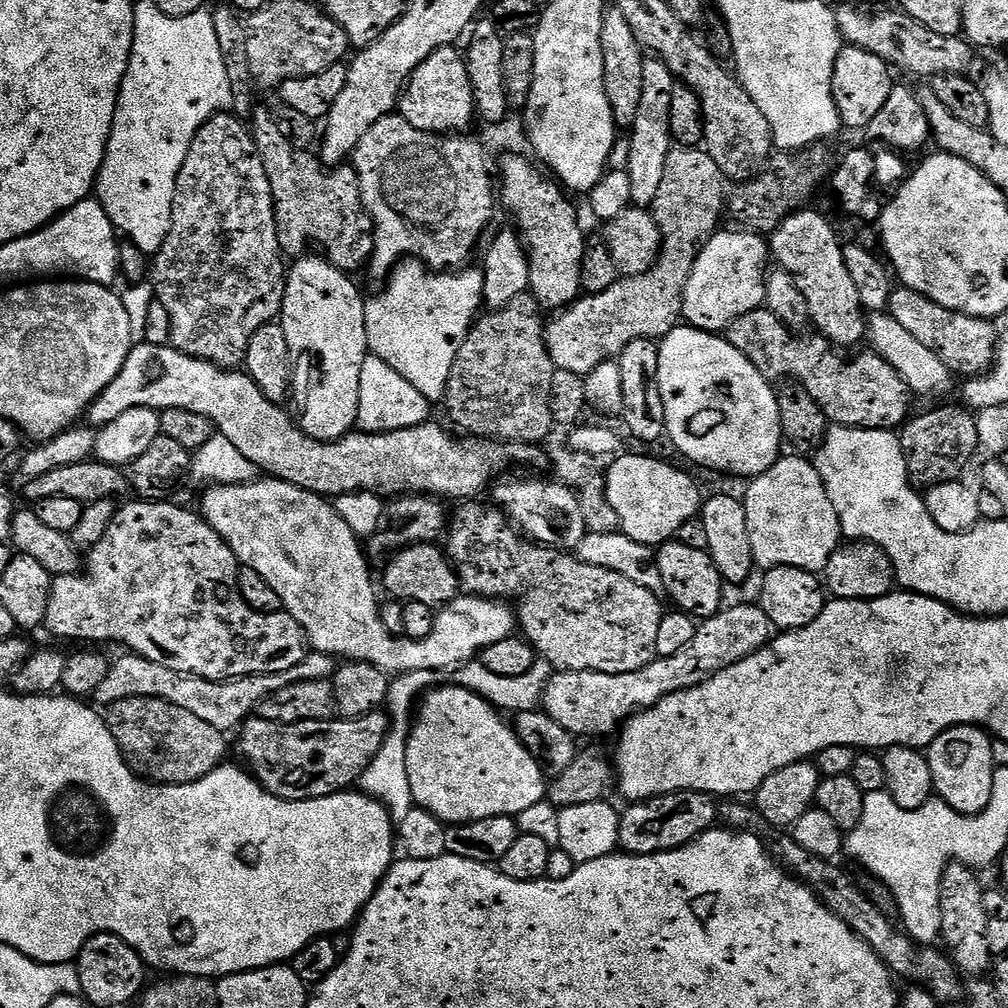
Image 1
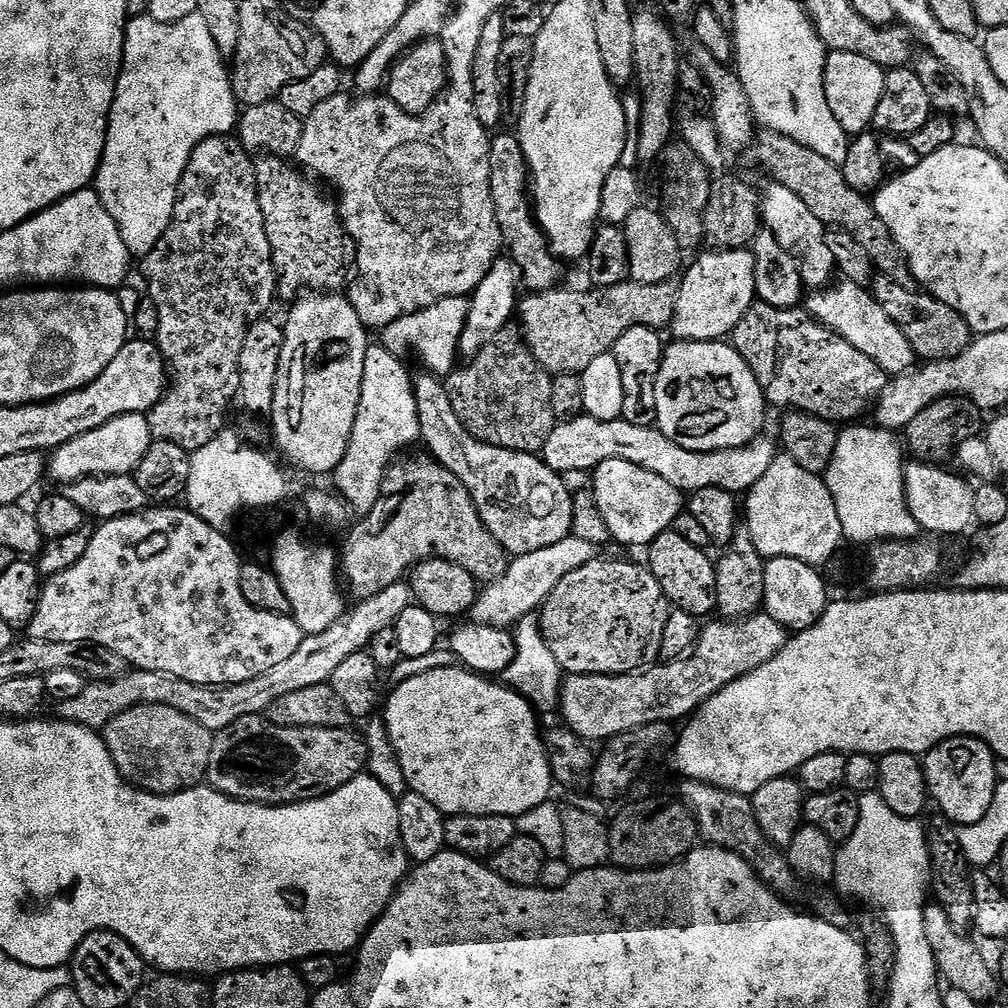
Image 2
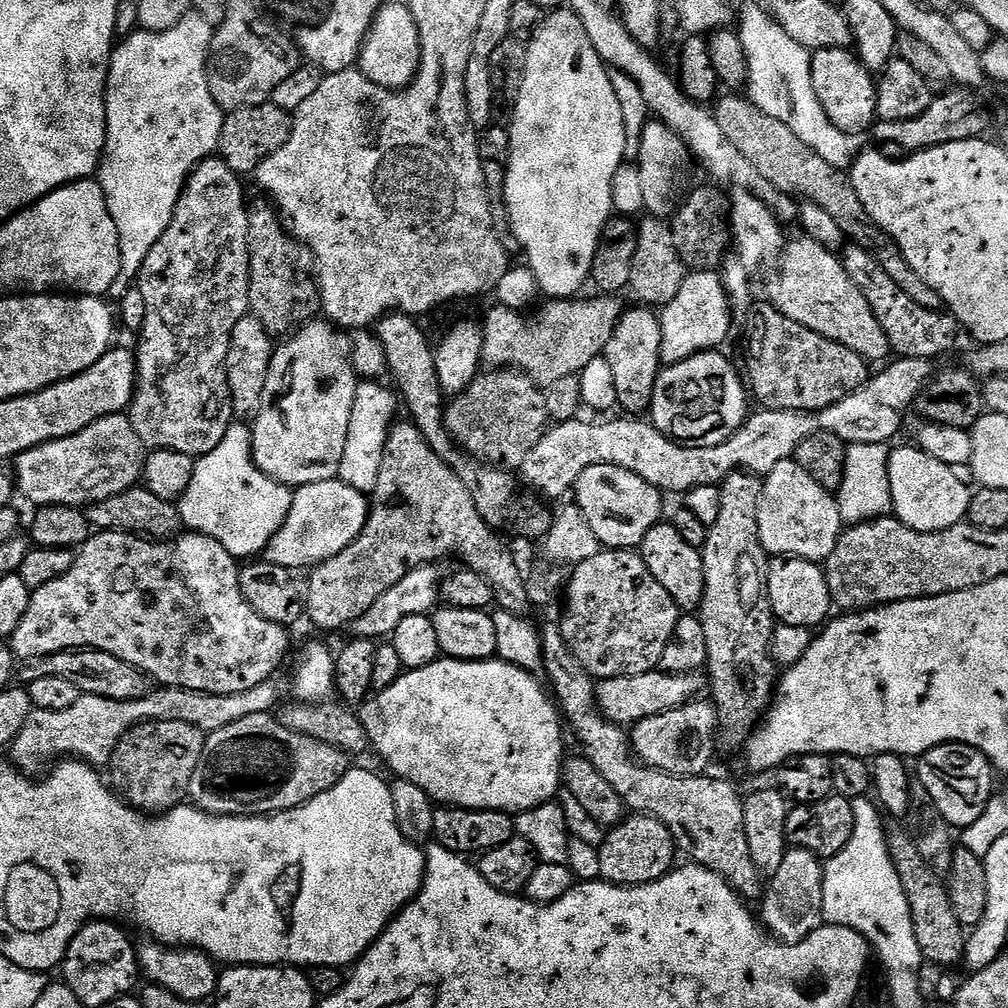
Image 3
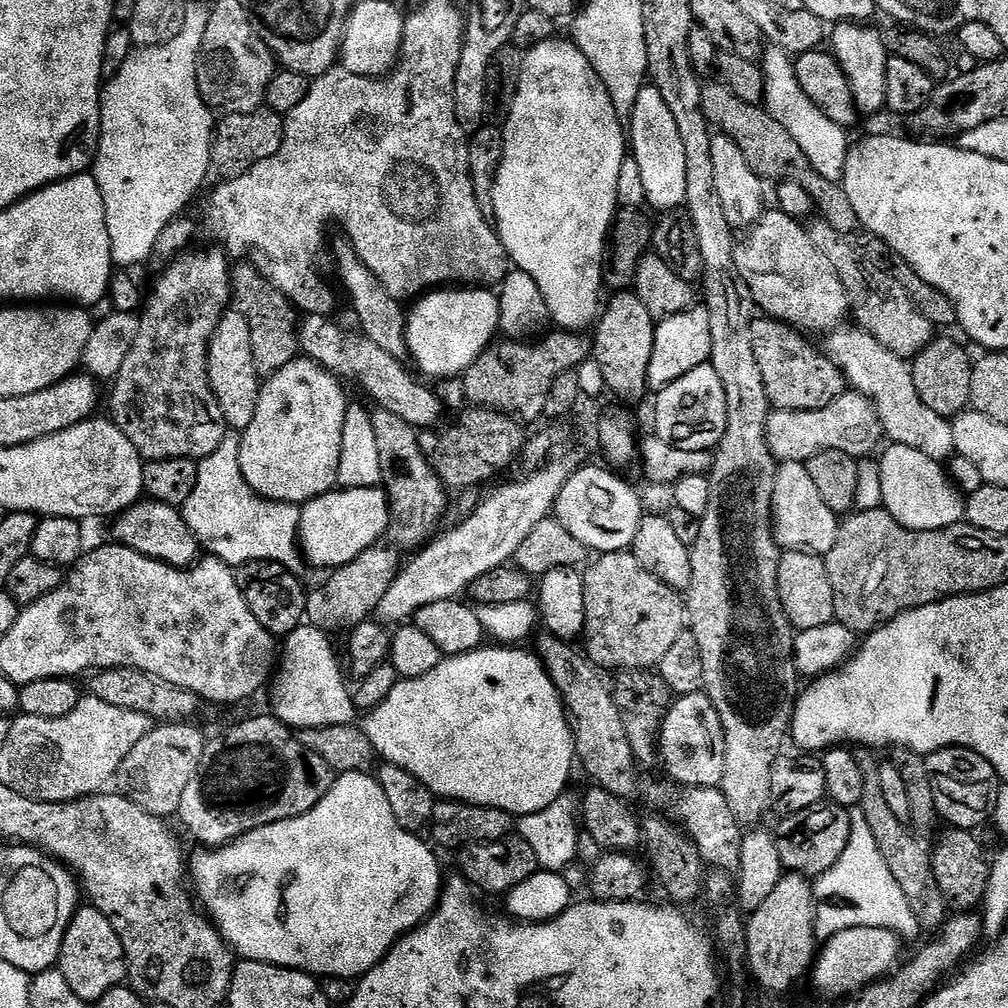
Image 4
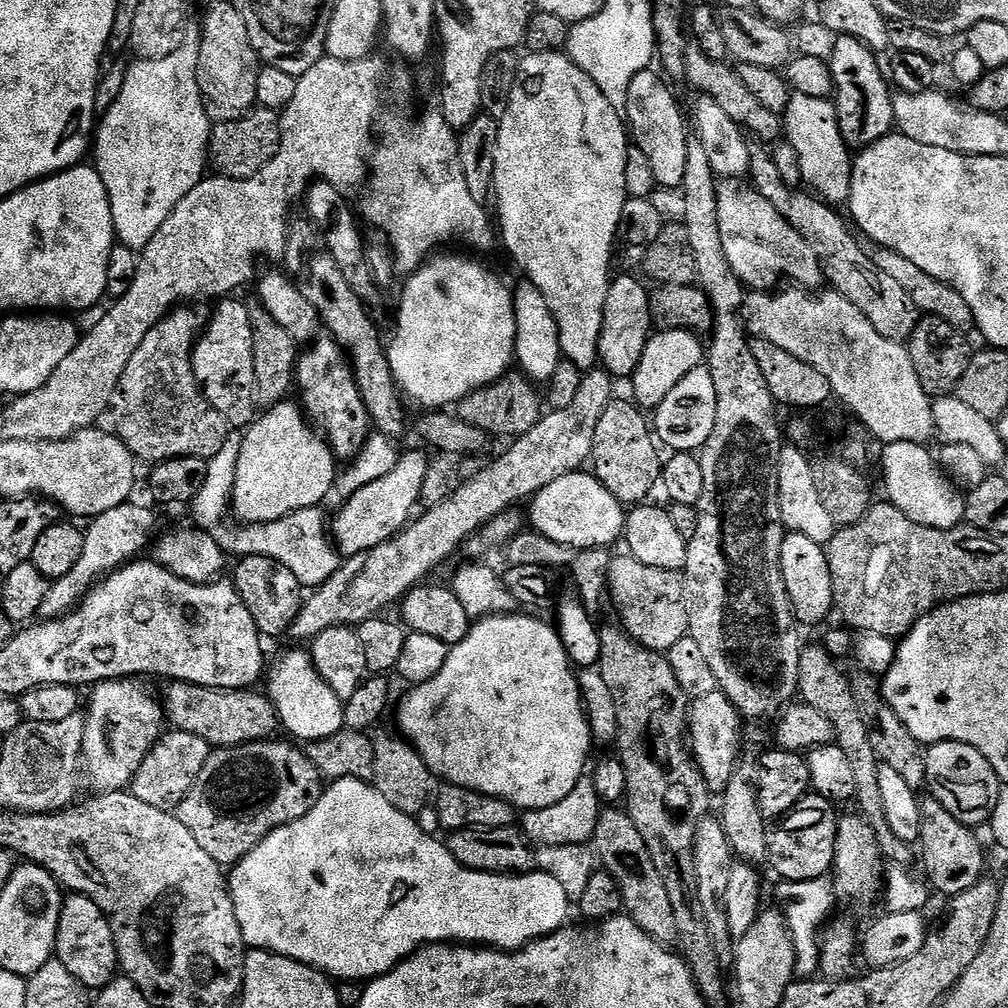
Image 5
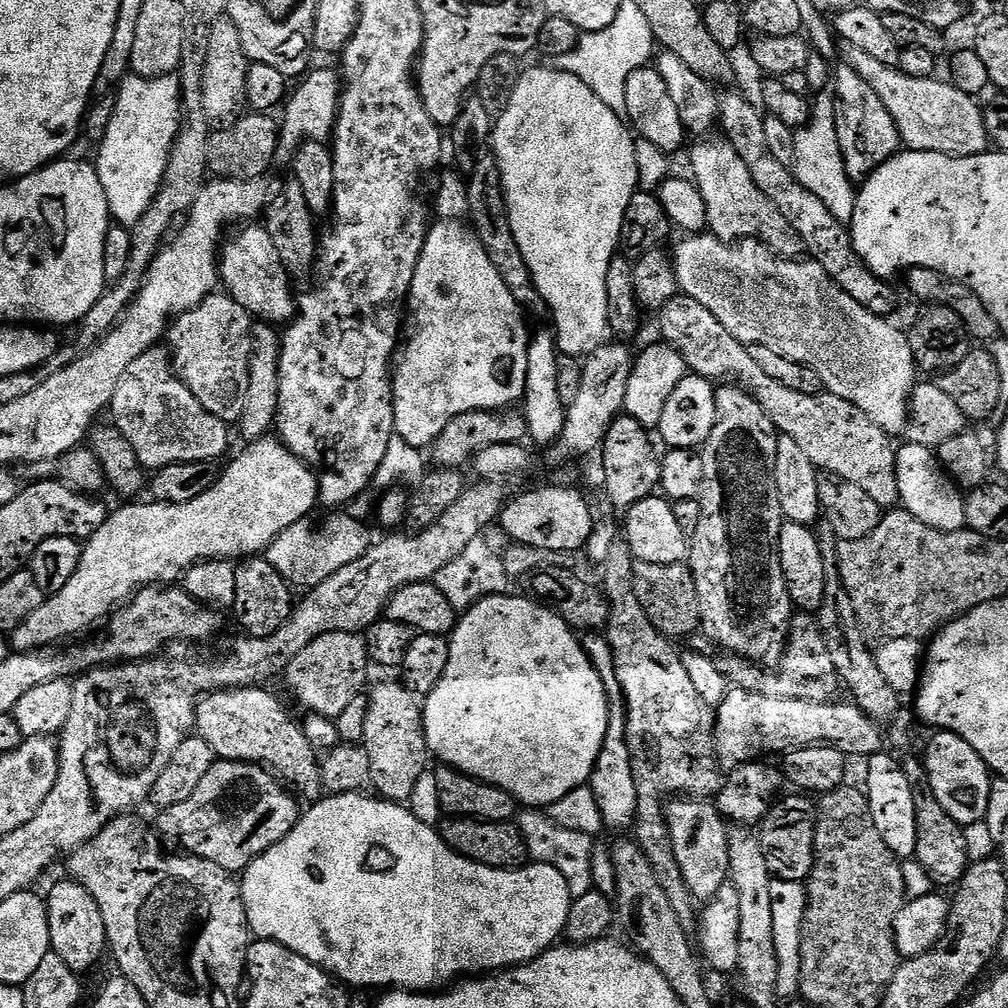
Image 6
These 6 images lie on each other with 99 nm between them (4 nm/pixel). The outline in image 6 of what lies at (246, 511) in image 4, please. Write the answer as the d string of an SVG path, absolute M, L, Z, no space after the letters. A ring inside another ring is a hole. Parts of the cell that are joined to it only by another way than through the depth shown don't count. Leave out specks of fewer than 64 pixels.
M334 514L330 522L316 529L312 525L311 519L294 522L274 542L266 549L266 558L278 574L287 580L293 589L311 590L316 588L330 574L338 574L342 566L350 566L350 562L358 562L362 554L366 554L374 543L374 537L368 533L367 528L360 520L355 520L352 516L340 516L344 514Z

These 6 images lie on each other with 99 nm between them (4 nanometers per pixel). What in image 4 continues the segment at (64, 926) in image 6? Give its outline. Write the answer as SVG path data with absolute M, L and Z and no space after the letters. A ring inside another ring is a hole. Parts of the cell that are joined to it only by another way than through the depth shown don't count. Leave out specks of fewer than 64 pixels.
M91 906L77 908L64 935L58 971L67 978L74 991L89 1002L98 1002L128 980L128 959L122 938L118 938L118 930L114 930L110 918L106 918L102 910Z

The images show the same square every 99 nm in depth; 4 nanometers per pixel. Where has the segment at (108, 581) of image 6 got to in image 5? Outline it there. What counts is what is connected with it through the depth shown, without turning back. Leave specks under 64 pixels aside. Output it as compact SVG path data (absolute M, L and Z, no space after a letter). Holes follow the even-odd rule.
M288 403L271 405L265 411L268 413L253 420L243 433L230 505L239 521L274 522L298 510L323 505L323 500L332 496L338 461L327 441L308 423L301 405ZM127 502L115 506L101 516L93 519L84 532L82 558L74 565L74 570L62 578L51 581L46 599L40 607L40 616L45 619L55 619L71 611L83 599L85 593L97 584L108 573L120 568L123 564L131 564L141 555L140 552L148 542L148 534L156 524L156 516L148 508L143 508L135 502Z

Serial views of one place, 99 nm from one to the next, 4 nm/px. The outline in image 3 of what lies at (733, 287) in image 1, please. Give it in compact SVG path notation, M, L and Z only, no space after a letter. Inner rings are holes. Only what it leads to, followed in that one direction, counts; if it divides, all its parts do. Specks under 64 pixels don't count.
M715 271L685 275L682 290L678 290L670 303L663 305L659 313L662 326L661 365L677 364L699 352L719 349L720 343L727 338L732 328L734 309L725 281L720 281L716 275Z

